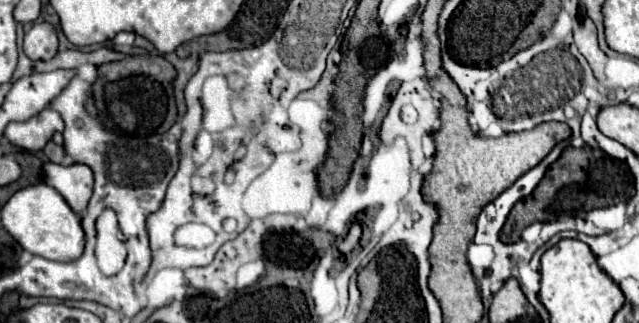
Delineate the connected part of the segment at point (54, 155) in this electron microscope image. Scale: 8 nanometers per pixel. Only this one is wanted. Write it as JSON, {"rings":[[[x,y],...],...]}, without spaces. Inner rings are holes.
{"rings":[[[48,141],[48,143],[46,143],[44,153],[46,153],[46,157],[48,157],[50,161],[54,161],[54,163],[60,163],[62,157],[64,157],[64,149],[62,149],[60,145],[56,145],[54,141]]]}

